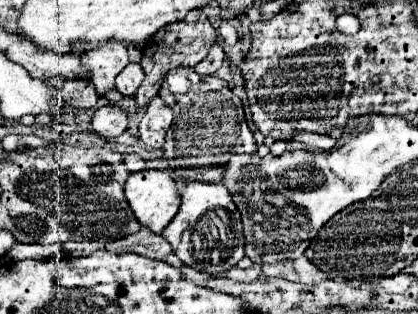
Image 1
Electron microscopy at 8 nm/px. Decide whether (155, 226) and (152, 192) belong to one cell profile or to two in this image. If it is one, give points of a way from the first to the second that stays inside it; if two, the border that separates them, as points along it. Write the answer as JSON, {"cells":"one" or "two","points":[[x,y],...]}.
{"cells":"one","points":[[163,210]]}

